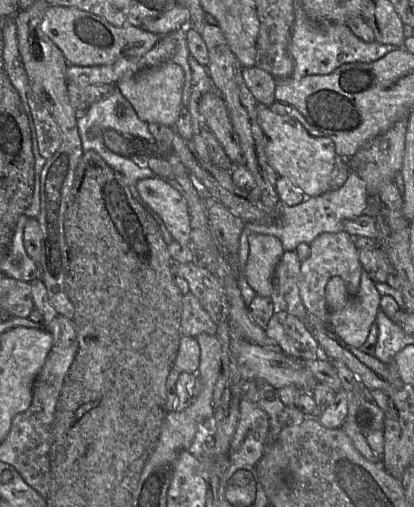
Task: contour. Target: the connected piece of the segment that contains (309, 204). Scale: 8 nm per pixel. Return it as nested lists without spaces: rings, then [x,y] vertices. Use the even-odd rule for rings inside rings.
[[[350,171],[344,185],[338,189],[331,189],[317,197],[306,197],[295,206],[288,206],[281,202],[275,207],[278,220],[271,223],[245,223],[245,230],[249,233],[272,235],[278,238],[285,251],[295,251],[300,243],[310,244],[322,233],[337,233],[343,231],[343,222],[354,219],[369,211],[370,198],[366,189],[366,182],[356,172]]]

